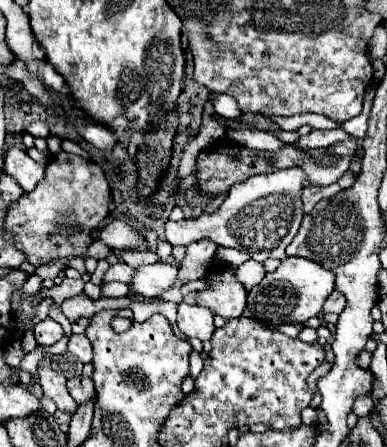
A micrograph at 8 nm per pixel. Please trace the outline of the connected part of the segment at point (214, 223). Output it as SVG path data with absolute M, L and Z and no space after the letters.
M299 167L249 177L245 183L239 183L229 191L227 199L215 213L201 213L195 219L167 221L165 239L171 245L189 245L193 241L209 239L215 245L245 251L255 261L285 259L285 247L293 241L303 219L303 203L299 201L303 185L305 173Z

